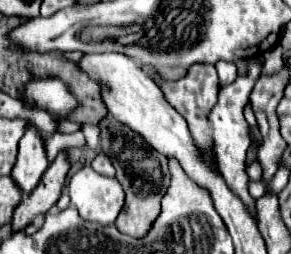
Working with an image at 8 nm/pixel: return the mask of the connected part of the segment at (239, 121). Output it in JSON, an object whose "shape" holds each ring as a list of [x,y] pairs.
{"shape":[[[249,58],[245,62],[247,62],[247,72],[245,74],[237,74],[237,78],[235,78],[233,84],[221,88],[219,102],[211,110],[209,122],[211,122],[211,128],[213,128],[213,152],[215,152],[219,170],[225,176],[229,188],[233,188],[233,192],[247,204],[247,208],[251,210],[251,214],[255,214],[255,200],[247,192],[249,178],[245,174],[245,154],[247,154],[247,148],[251,144],[251,140],[249,140],[249,130],[251,128],[249,128],[249,124],[247,124],[245,116],[243,116],[243,110],[245,110],[245,106],[249,102],[251,88],[257,82],[257,76],[263,70],[263,64],[257,58]]]}

